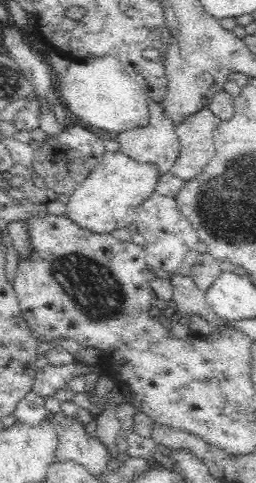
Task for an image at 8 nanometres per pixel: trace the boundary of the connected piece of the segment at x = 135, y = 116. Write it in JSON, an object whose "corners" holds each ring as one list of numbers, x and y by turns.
{"corners":[[115,56,71,61,63,73,54,73,54,78,58,100,68,107,74,120,81,120,82,125,119,134,149,124,149,99]]}

